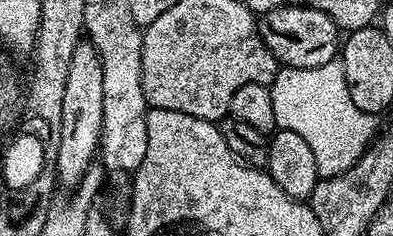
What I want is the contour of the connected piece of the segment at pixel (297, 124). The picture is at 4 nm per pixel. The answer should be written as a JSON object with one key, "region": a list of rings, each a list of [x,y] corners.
{"region":[[[340,59],[310,68],[282,67],[269,85],[271,102],[275,102],[275,122],[280,130],[291,130],[311,146],[315,158],[315,170],[320,179],[343,174],[369,149],[374,139],[374,117],[359,110],[351,102],[347,90],[347,78],[343,74]]]}

